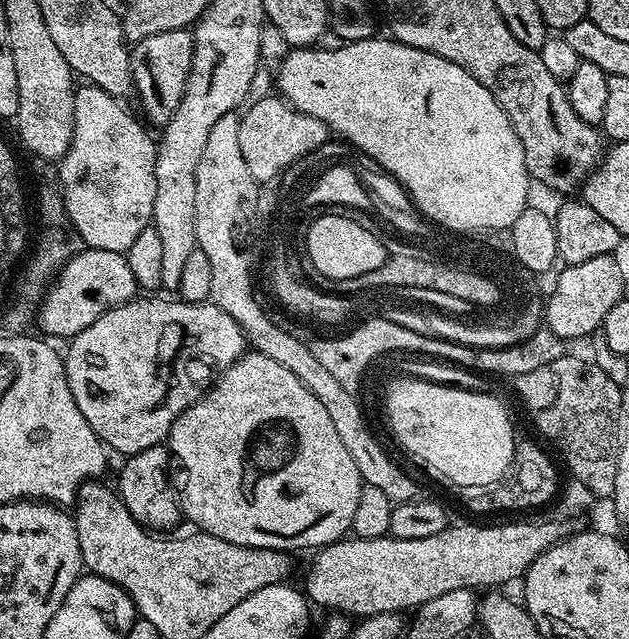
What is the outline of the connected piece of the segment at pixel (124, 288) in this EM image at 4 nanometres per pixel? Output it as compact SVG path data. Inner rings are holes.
M86 247L75 253L45 288L44 298L36 307L36 323L42 326L43 336L66 341L88 329L88 325L108 309L130 302L139 291L136 277L132 277L132 268L123 252Z

